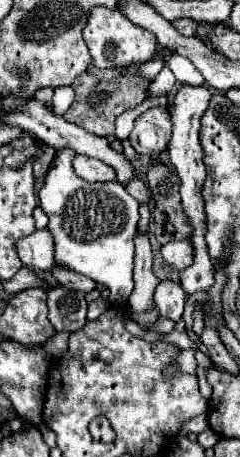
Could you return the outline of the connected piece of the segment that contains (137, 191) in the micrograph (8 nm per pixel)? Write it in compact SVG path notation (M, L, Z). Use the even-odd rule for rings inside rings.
M137 177L137 179L133 179L133 181L127 185L127 191L129 191L129 195L133 195L139 203L149 203L149 201L151 201L149 191L147 191L145 183L143 183L139 177Z

